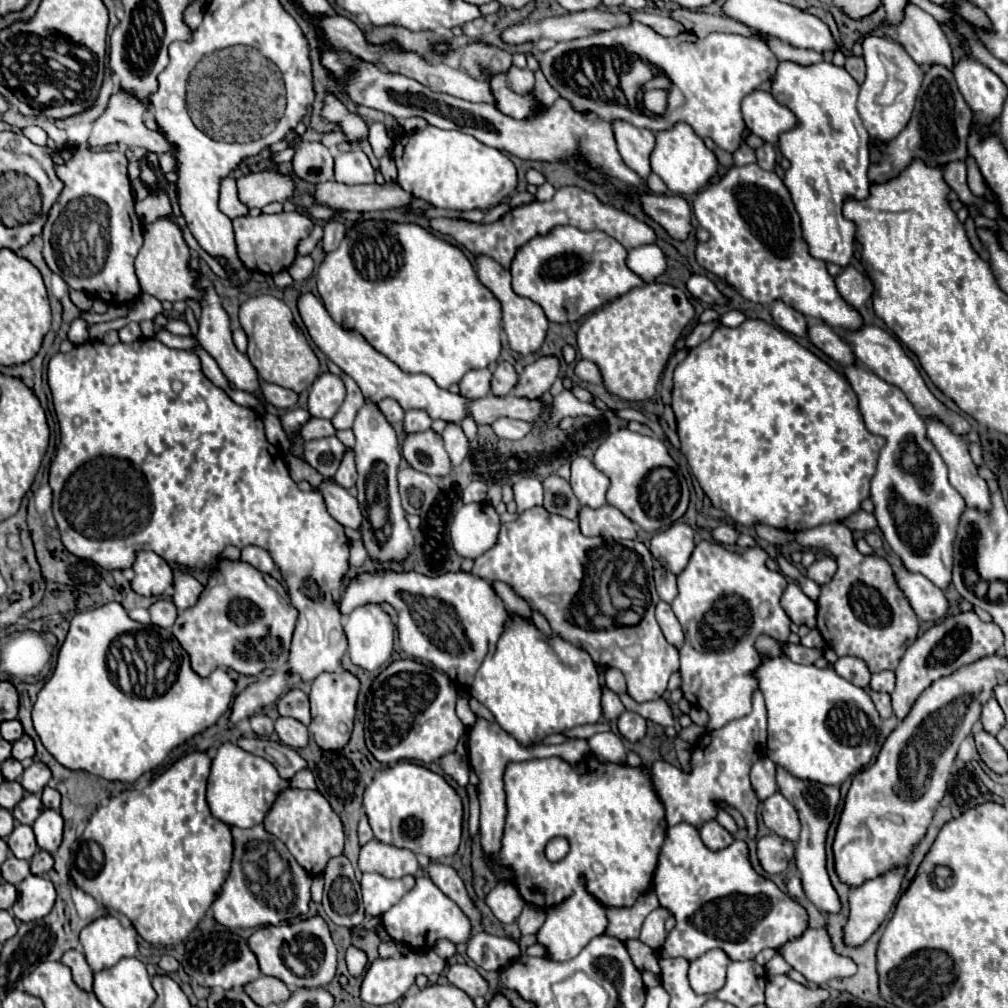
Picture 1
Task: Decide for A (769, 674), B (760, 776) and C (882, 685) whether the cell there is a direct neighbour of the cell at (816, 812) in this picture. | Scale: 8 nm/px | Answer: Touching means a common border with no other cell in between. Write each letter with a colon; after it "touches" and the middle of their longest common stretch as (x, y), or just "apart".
A: touches (806, 779)
B: touches (776, 779)
C: apart

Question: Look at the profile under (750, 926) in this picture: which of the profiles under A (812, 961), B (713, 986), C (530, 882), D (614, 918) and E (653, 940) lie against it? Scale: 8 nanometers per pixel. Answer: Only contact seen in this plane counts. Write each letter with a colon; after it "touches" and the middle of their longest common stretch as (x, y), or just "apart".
A: touches (793, 940)
B: touches (712, 949)
C: touches (657, 856)
D: touches (656, 895)
E: touches (663, 942)

